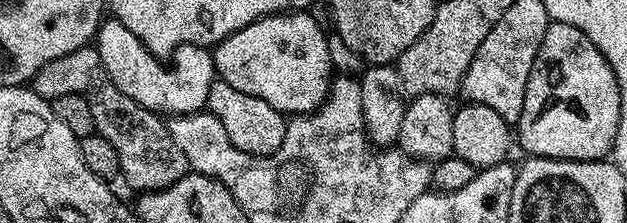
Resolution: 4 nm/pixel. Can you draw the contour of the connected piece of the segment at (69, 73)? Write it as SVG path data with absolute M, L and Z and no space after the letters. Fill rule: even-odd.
M95 47L79 48L74 50L74 54L62 54L62 58L54 58L54 62L38 70L30 87L49 102L62 98L62 94L82 94L86 102L90 102L98 135L106 138L106 142L118 150L122 180L130 187L137 188L137 193L157 192L188 175L190 169L186 154L182 154L178 142L174 142L167 123L157 113L134 102L134 98L126 98L126 94L114 86Z

